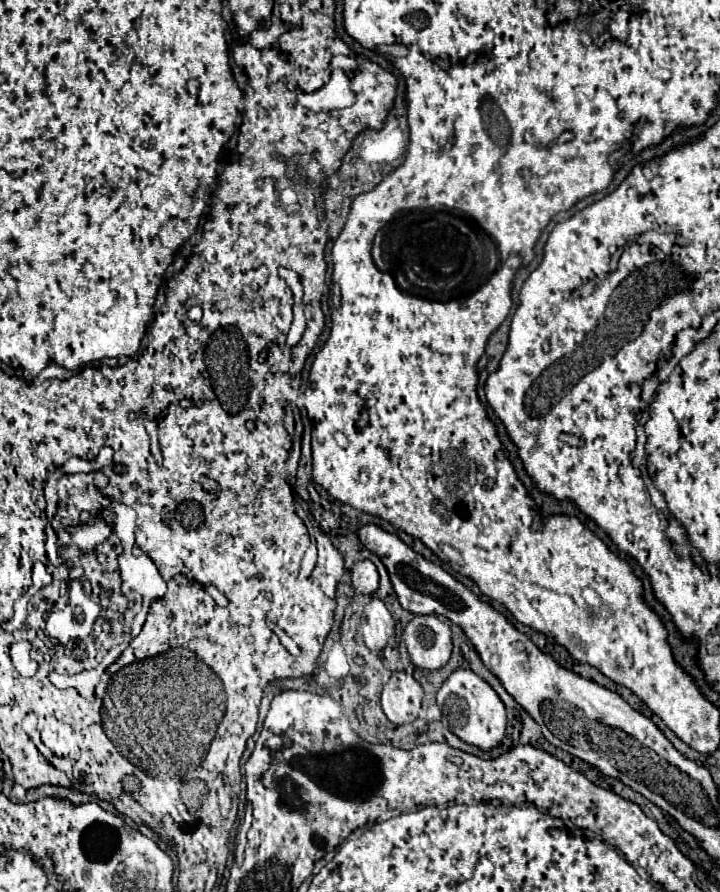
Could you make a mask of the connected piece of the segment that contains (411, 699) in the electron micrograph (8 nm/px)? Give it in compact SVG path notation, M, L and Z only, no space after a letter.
M394 672L382 690L382 710L394 724L410 724L418 718L424 692L414 676Z

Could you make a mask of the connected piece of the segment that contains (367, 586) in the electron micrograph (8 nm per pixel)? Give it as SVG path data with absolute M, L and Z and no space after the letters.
M362 560L352 568L352 586L356 594L374 594L379 586L379 574L370 560Z

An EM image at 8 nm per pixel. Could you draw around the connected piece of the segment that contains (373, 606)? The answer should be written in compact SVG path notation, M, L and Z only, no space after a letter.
M372 598L362 614L364 642L372 652L380 652L394 638L394 618L382 600Z

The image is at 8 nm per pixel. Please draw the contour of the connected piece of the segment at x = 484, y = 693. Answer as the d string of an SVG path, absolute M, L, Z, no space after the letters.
M454 670L450 678L438 690L438 708L442 712L442 724L448 724L448 730L456 734L466 744L478 746L480 750L496 748L506 734L506 708L500 696L492 690L492 686L472 670Z

